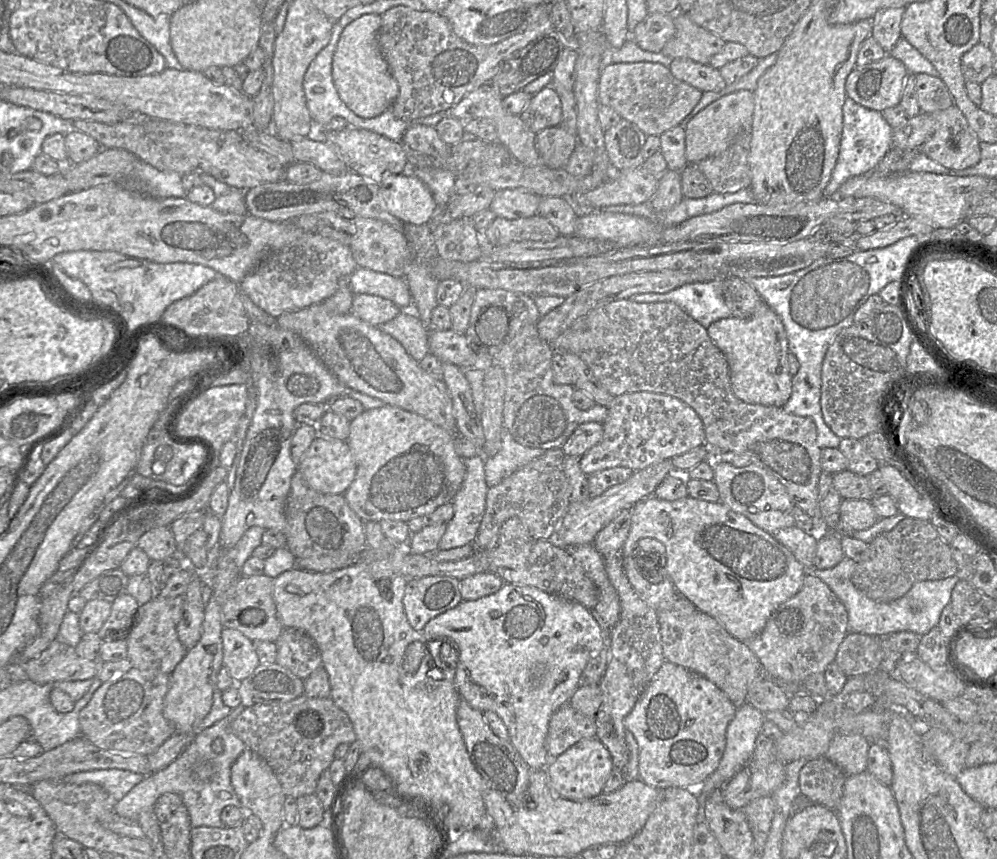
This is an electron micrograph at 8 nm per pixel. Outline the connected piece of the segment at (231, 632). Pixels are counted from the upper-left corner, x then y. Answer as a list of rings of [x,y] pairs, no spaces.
[[[223,628],[223,666],[236,683],[250,676],[260,665],[255,642],[243,633],[231,628]]]

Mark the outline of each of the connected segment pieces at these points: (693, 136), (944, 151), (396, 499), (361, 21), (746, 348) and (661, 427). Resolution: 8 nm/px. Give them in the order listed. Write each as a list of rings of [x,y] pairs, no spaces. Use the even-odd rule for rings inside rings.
[[[739,90],[726,94],[700,110],[686,125],[685,155],[689,164],[716,156],[727,150],[741,133],[752,133],[754,94]]]
[[[953,105],[930,115],[935,121],[935,131],[932,137],[923,144],[920,151],[949,170],[962,170],[975,166],[981,157],[980,141],[959,108]]]
[[[396,406],[365,409],[350,421],[346,440],[356,462],[355,478],[343,494],[348,505],[364,522],[408,522],[451,503],[466,474],[464,461],[455,451],[455,436]]]
[[[365,14],[342,31],[333,56],[333,81],[341,100],[356,115],[373,118],[386,111],[399,93],[399,85],[382,56],[377,34],[381,15]]]
[[[764,304],[751,318],[722,318],[706,330],[727,358],[734,395],[745,403],[783,408],[792,393],[793,376],[788,369],[788,340],[780,317]]]
[[[653,392],[625,393],[614,397],[607,409],[602,440],[580,457],[580,468],[587,476],[614,467],[642,470],[706,443],[704,425],[698,414],[673,396]]]

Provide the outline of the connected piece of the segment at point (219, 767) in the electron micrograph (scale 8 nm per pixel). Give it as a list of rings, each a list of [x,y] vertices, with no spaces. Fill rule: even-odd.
[[[241,704],[214,726],[198,732],[191,745],[175,761],[164,770],[145,776],[141,783],[114,806],[114,812],[121,817],[136,820],[137,815],[143,810],[153,809],[156,801],[163,794],[176,793],[182,797],[188,810],[192,828],[225,827],[221,820],[224,808],[227,806],[241,807],[240,799],[231,784],[231,768],[247,746],[231,731],[231,724],[244,709],[245,706]],[[216,739],[221,739],[224,743],[222,754],[216,754],[212,750],[212,744]],[[204,762],[210,762],[215,767],[215,775],[209,781],[202,781],[194,776],[194,768]]]

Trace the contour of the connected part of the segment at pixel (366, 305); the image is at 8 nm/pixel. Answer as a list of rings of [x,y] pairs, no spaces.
[[[356,294],[353,296],[351,312],[373,326],[380,326],[399,315],[402,309],[380,296]]]

